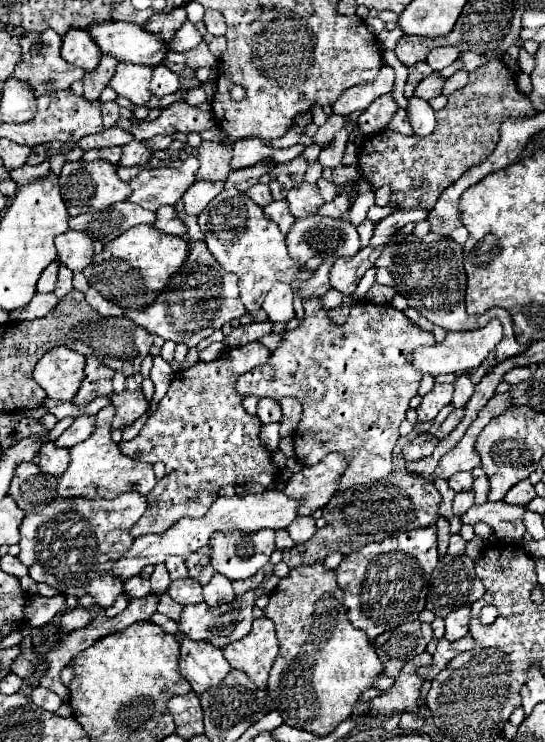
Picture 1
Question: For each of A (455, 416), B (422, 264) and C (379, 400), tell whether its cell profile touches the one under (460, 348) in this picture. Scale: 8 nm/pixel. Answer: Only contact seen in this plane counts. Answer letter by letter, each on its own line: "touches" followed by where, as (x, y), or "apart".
A: apart
B: touches (483, 326)
C: touches (412, 357)

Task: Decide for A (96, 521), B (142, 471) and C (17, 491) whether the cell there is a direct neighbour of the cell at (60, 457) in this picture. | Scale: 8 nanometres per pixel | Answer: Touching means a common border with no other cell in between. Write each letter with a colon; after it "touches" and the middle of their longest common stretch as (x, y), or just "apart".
A: apart
B: touches (68, 463)
C: touches (43, 471)

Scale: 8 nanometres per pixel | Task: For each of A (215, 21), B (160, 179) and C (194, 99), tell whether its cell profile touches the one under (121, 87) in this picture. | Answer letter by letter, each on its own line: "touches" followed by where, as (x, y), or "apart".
A: apart
B: apart
C: apart

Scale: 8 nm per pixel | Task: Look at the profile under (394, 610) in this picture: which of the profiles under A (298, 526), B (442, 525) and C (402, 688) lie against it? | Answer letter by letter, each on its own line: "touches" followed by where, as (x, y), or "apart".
A: apart
B: touches (436, 542)
C: apart

